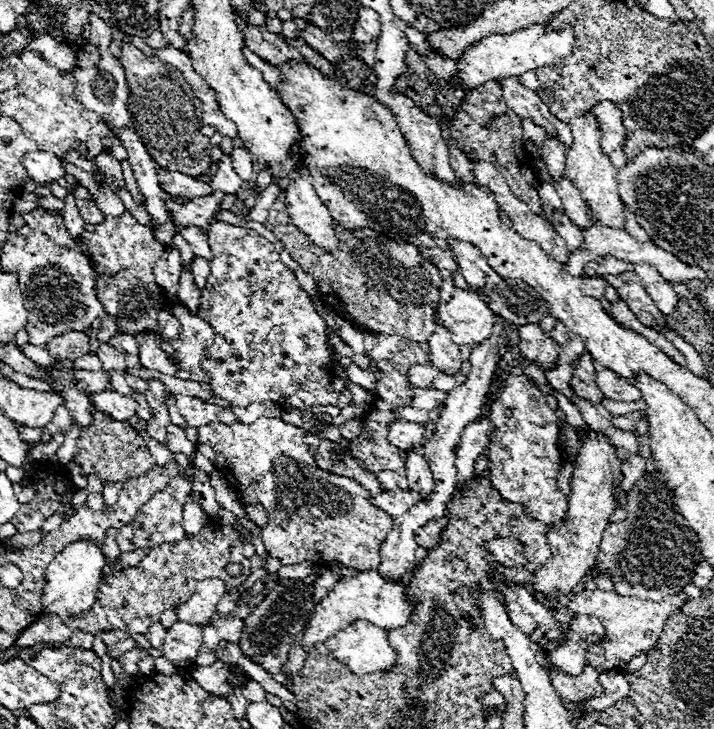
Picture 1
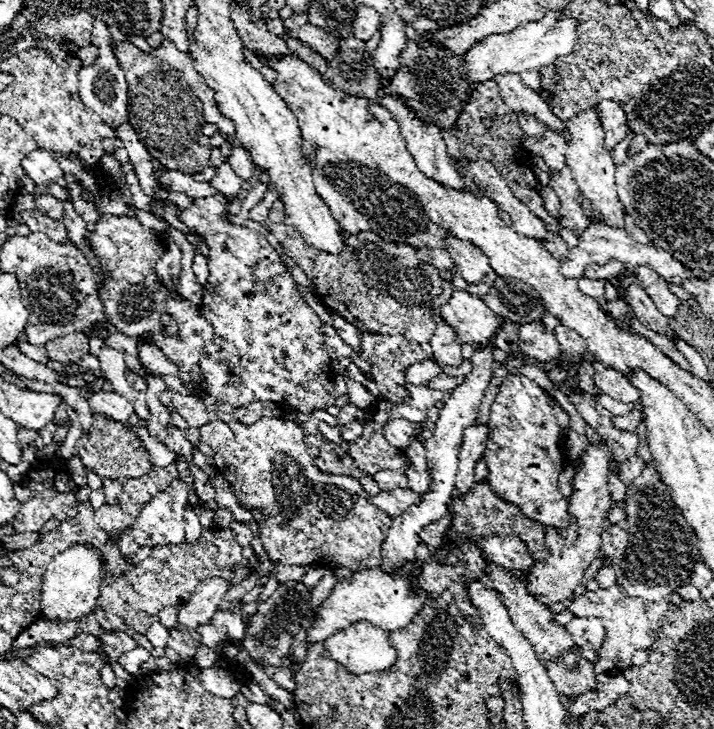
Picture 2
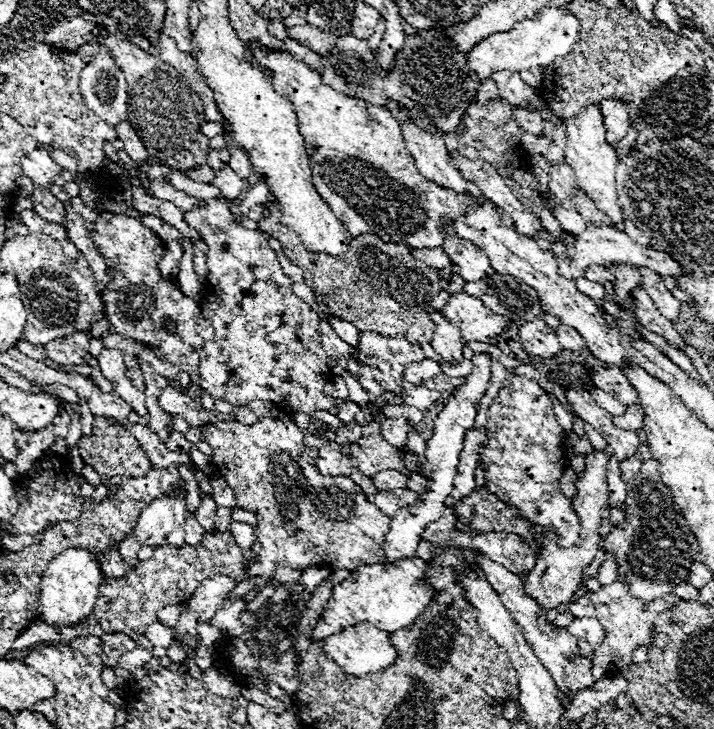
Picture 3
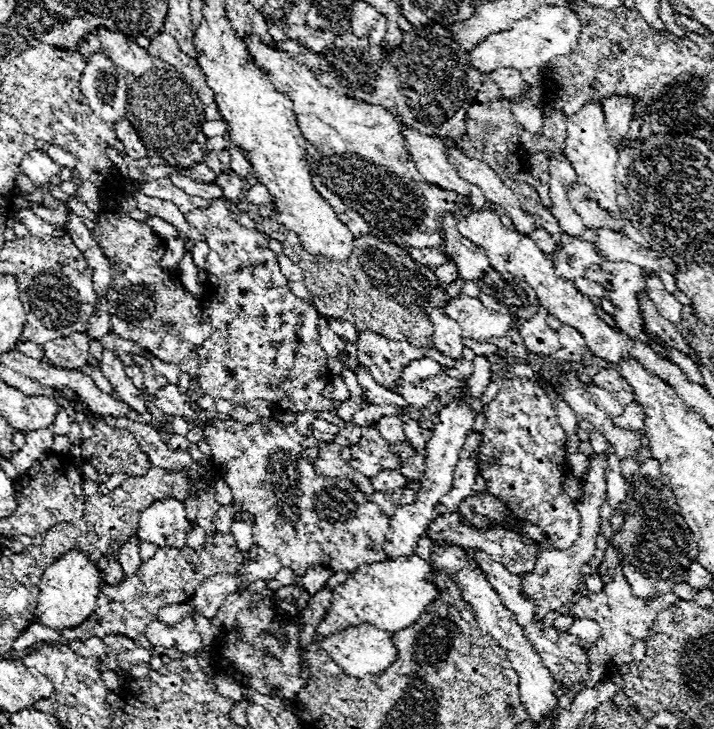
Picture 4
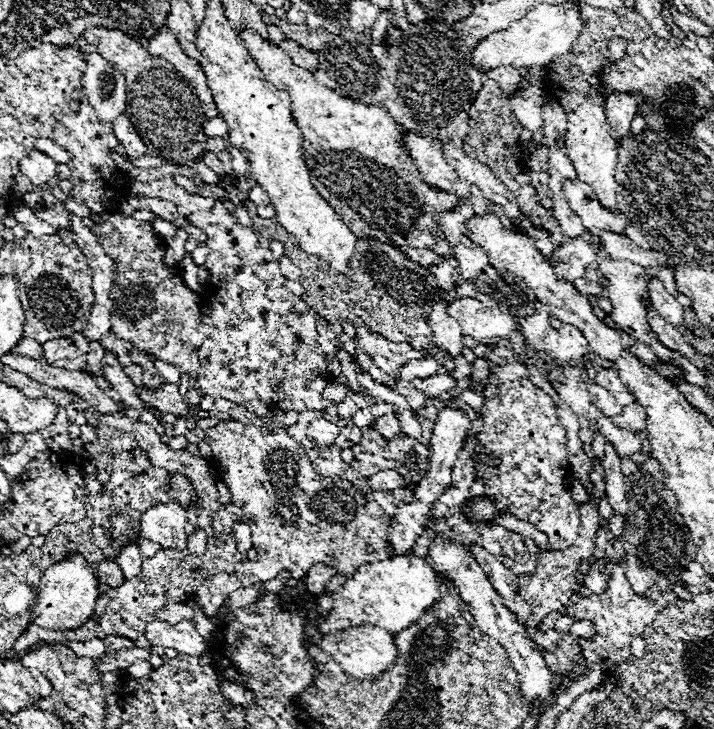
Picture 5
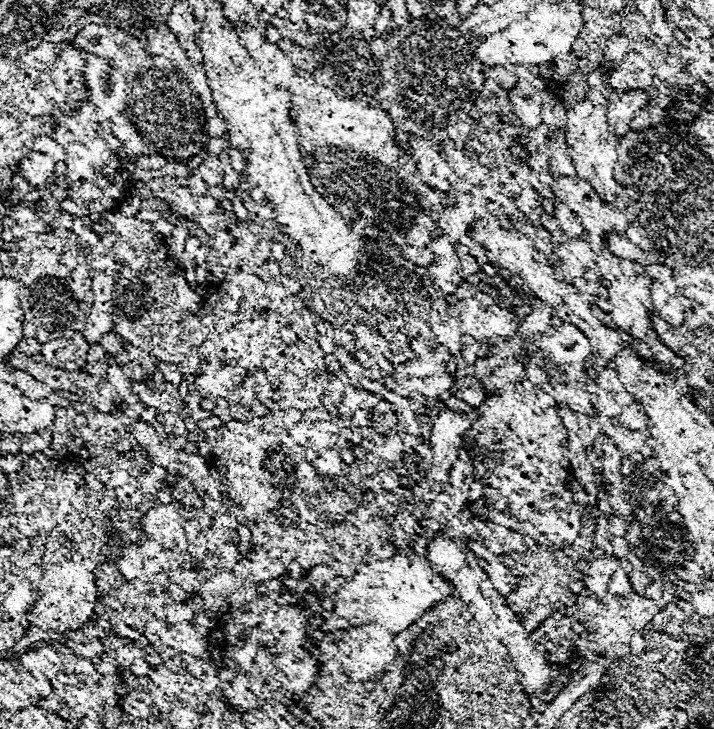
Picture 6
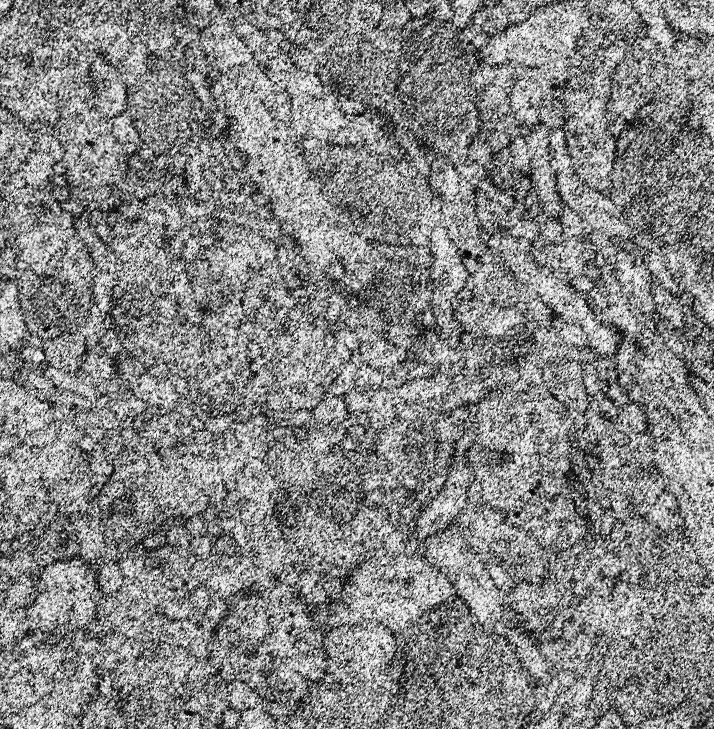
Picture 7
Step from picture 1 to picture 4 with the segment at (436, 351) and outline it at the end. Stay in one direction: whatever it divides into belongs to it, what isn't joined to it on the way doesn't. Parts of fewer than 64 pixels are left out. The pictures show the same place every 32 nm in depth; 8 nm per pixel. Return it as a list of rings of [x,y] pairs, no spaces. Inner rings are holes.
[[[438,306],[434,308],[434,312],[430,312],[430,320],[434,324],[434,346],[436,350],[440,350],[444,356],[448,358],[462,358],[462,334],[460,334],[460,328],[458,328],[458,322],[452,320],[450,316],[444,314],[444,308]]]

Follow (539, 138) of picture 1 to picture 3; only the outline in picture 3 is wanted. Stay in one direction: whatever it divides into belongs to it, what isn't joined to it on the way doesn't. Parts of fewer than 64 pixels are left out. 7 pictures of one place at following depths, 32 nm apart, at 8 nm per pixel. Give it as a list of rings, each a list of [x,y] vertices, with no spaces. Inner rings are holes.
[[[512,108],[516,122],[530,134],[534,136],[542,136],[542,128],[544,128],[544,120],[540,118],[538,112],[528,110],[528,108]]]

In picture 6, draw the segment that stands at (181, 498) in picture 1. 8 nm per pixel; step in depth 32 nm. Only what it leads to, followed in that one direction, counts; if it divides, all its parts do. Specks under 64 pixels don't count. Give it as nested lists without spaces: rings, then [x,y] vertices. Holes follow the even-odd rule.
[[[160,506],[146,514],[144,518],[144,530],[148,536],[160,536],[160,542],[164,548],[172,550],[186,550],[188,548],[188,536],[182,532],[184,516],[174,506]]]

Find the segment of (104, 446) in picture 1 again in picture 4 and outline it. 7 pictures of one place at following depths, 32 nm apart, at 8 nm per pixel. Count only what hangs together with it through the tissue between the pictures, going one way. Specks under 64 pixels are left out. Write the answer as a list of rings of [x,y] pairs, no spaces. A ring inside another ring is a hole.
[[[98,420],[94,424],[94,438],[82,440],[82,456],[98,472],[114,474],[126,472],[130,476],[142,476],[152,466],[148,456],[138,446],[134,434],[112,428]]]

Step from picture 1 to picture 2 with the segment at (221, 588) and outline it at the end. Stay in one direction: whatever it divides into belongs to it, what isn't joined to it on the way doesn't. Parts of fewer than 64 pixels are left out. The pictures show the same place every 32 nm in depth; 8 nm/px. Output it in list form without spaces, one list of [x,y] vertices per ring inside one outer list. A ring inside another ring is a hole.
[[[226,578],[202,580],[196,586],[194,596],[184,606],[180,606],[180,618],[178,618],[180,624],[184,624],[190,630],[194,630],[198,624],[209,624],[220,606],[224,594],[230,588],[232,588],[232,584]]]

